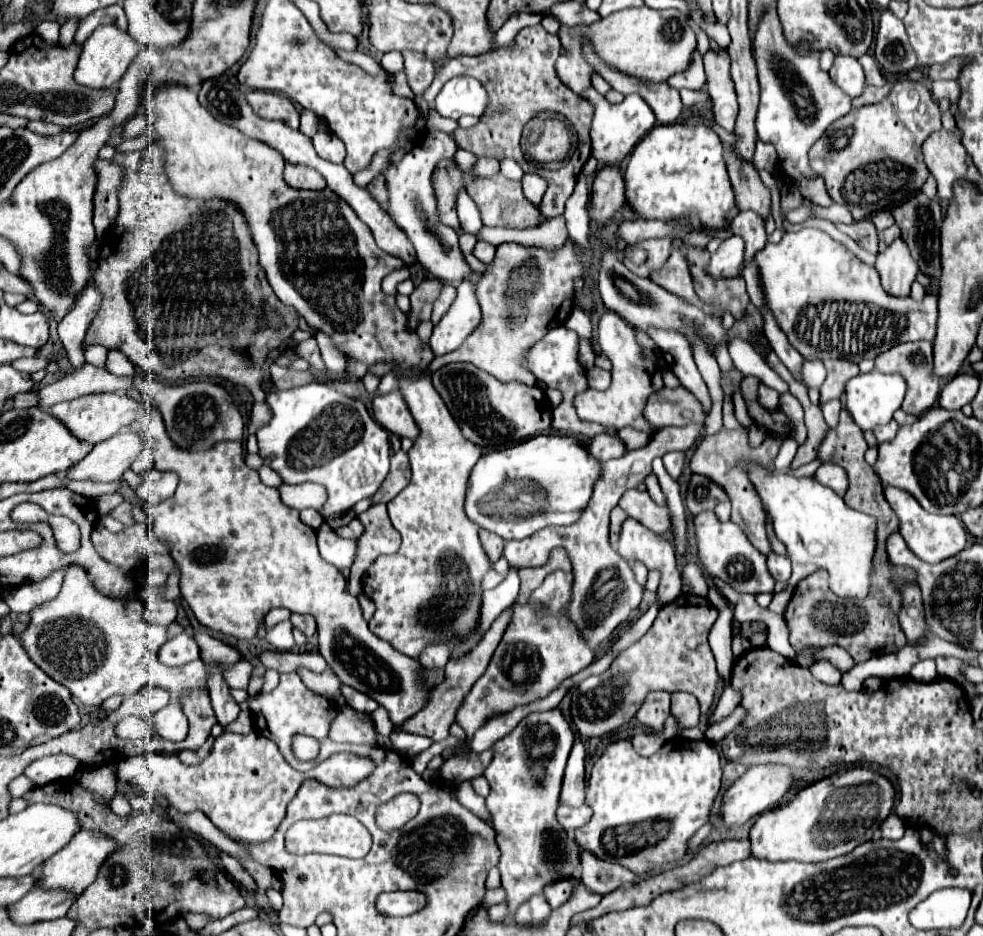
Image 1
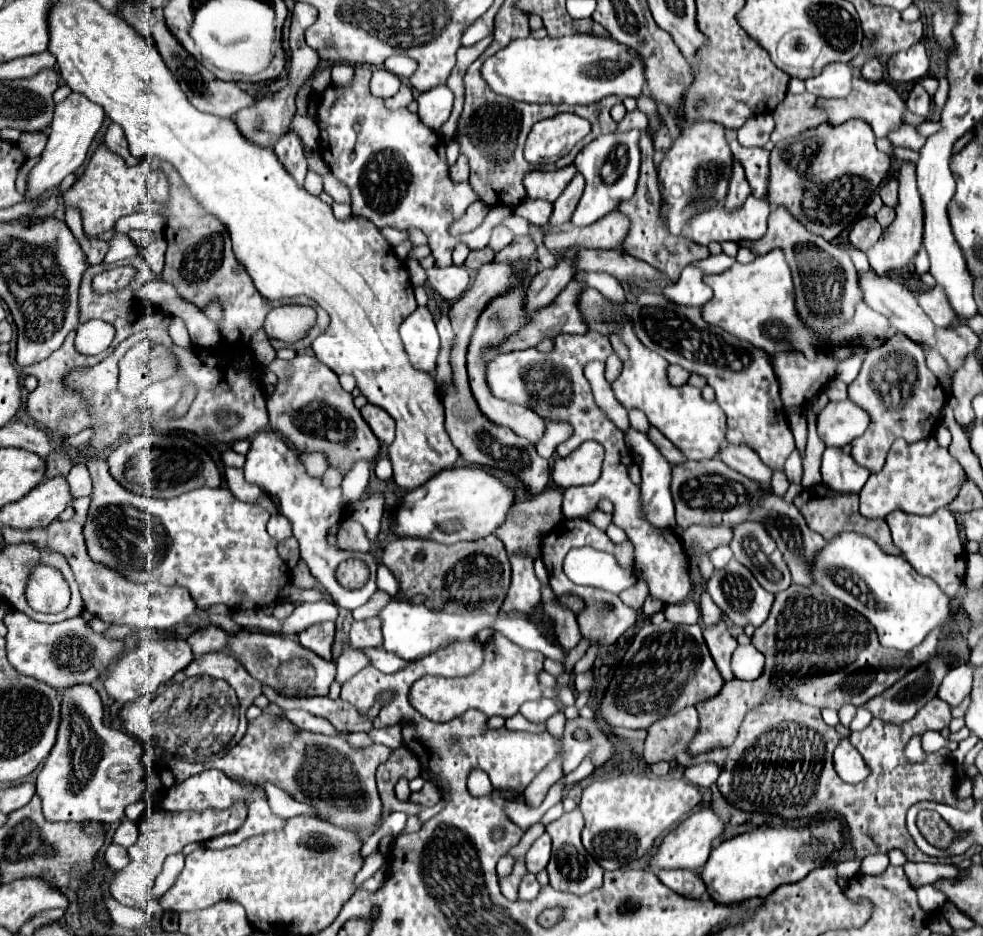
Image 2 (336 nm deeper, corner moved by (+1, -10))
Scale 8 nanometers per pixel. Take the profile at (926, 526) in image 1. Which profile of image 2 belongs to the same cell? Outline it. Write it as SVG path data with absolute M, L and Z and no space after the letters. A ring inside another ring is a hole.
M941 508L931 516L911 516L901 510L889 514L889 528L897 548L901 548L907 562L923 576L929 576L949 598L959 594L965 578L965 550L959 538L955 516Z

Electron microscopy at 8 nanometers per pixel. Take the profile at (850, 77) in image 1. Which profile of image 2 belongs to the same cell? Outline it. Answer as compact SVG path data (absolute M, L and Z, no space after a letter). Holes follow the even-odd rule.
M835 62L823 68L823 72L815 78L805 80L807 92L819 98L845 98L853 88L855 70L847 64Z

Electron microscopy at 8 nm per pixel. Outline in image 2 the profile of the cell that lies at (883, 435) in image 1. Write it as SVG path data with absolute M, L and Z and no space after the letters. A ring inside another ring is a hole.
M895 334L889 338L889 342L885 342L885 346L867 352L859 376L849 384L849 398L857 402L857 406L865 408L871 416L871 424L865 434L851 442L851 456L871 472L879 472L891 444L897 438L917 442L933 434L935 426L939 426L939 416L947 394L941 390L935 374L927 368L921 346L909 342L909 338L903 334Z

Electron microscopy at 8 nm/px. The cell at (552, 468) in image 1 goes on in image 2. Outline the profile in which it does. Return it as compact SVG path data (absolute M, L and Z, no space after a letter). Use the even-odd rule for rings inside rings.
M463 466L443 470L425 486L405 494L397 516L395 534L403 538L437 540L441 544L455 544L459 540L479 540L493 534L515 504L515 486L479 466Z

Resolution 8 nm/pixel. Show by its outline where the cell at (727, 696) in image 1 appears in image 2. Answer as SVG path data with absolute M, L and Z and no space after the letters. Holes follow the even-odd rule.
M703 762L685 770L685 778L699 788L709 788L719 778L719 774L721 774L721 768L715 762Z

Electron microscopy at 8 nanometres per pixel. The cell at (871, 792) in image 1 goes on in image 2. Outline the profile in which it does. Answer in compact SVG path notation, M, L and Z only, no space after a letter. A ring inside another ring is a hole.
M821 820L807 826L767 826L739 834L713 848L701 876L711 898L719 902L743 902L765 898L783 884L805 878L811 870L837 862L843 850L843 824Z

